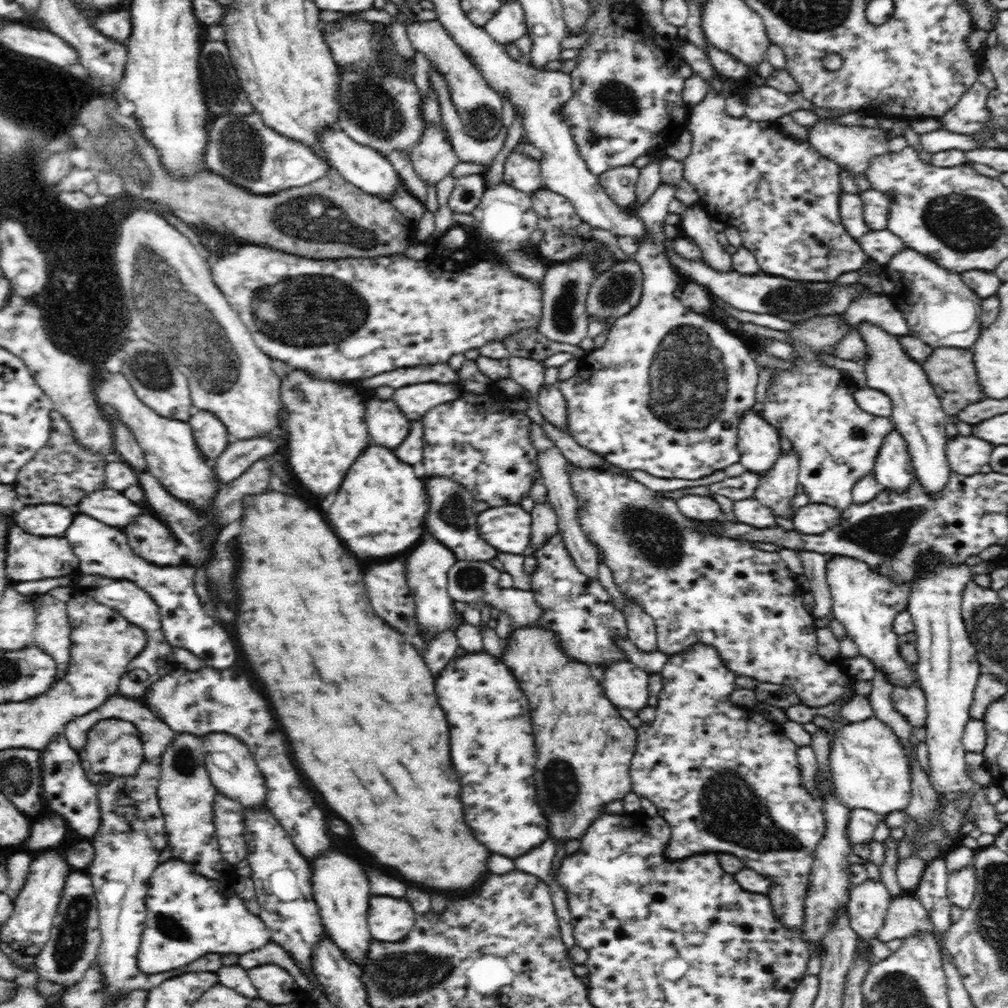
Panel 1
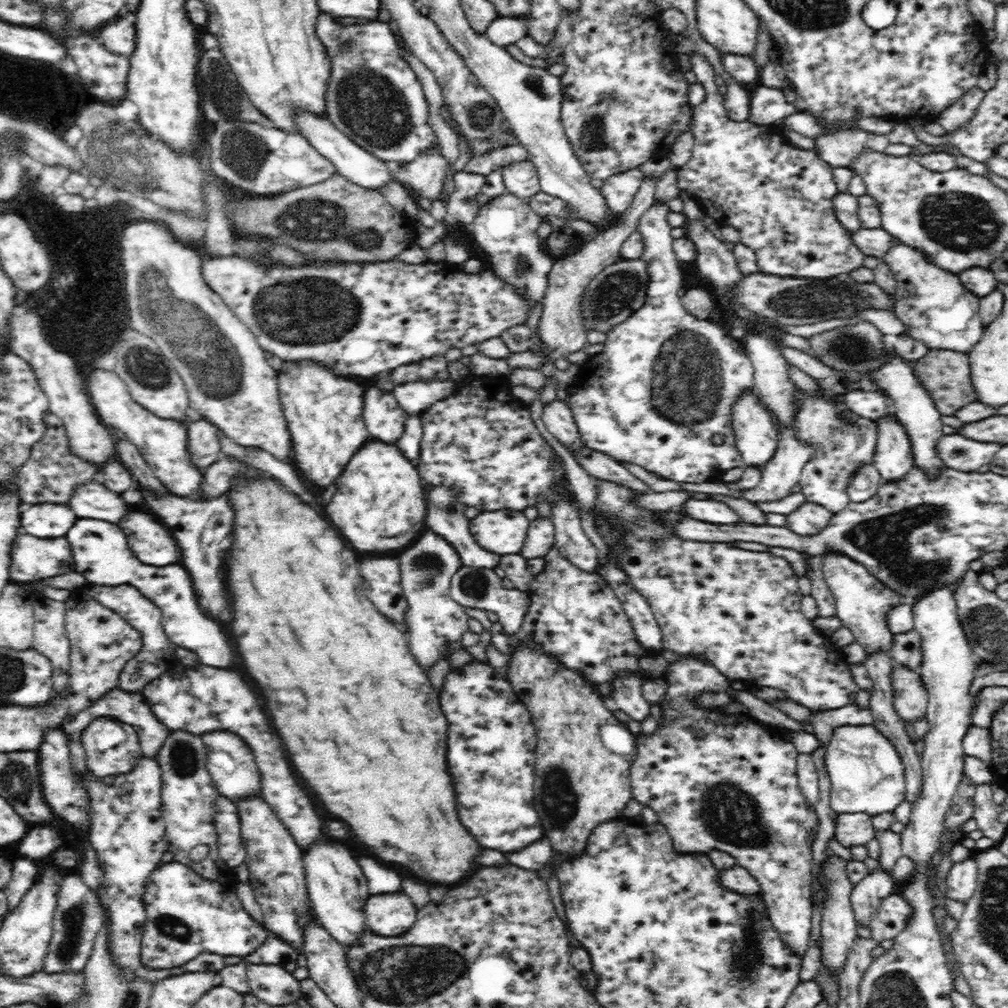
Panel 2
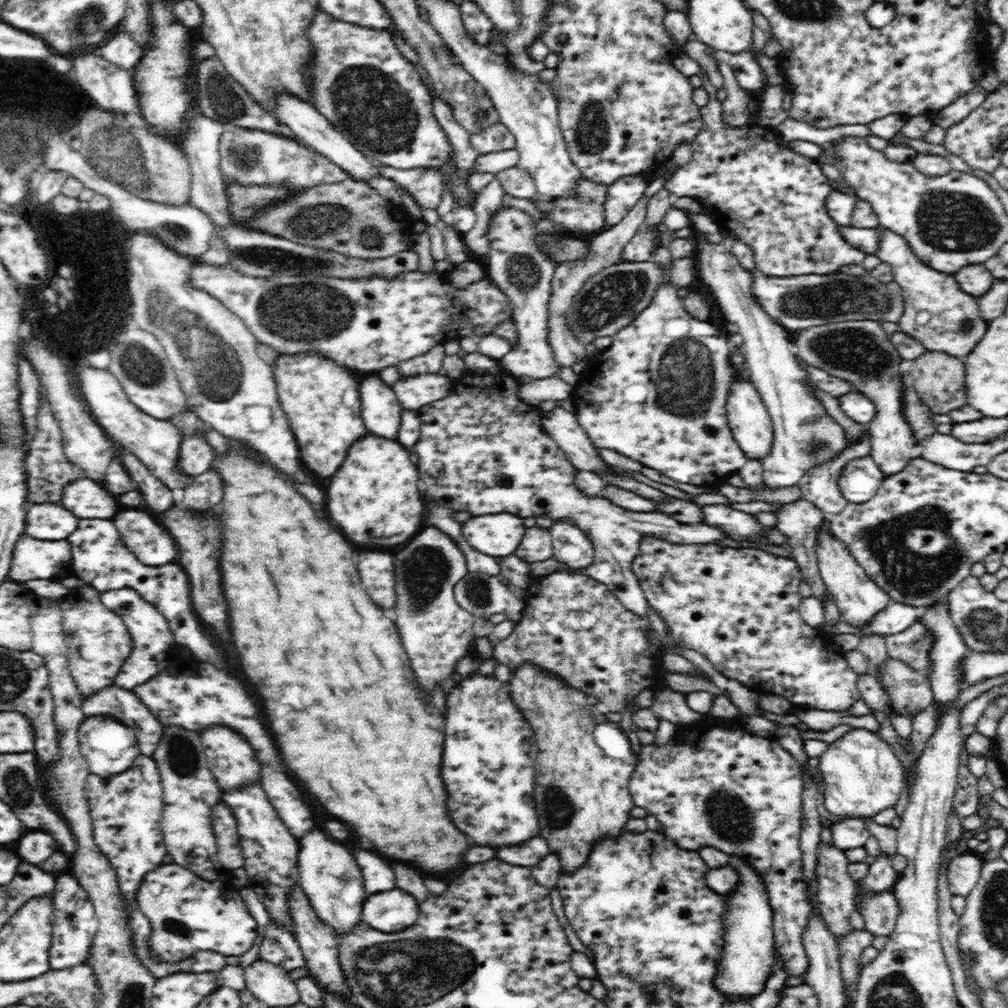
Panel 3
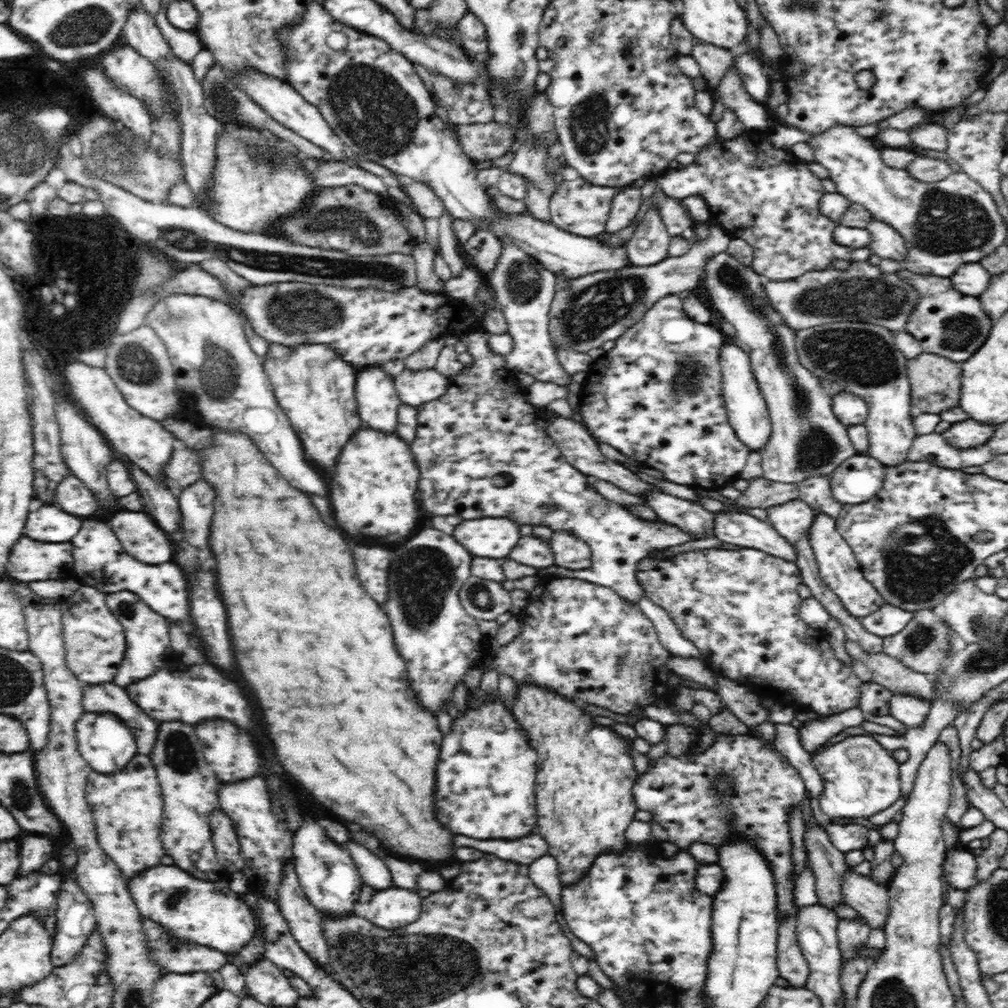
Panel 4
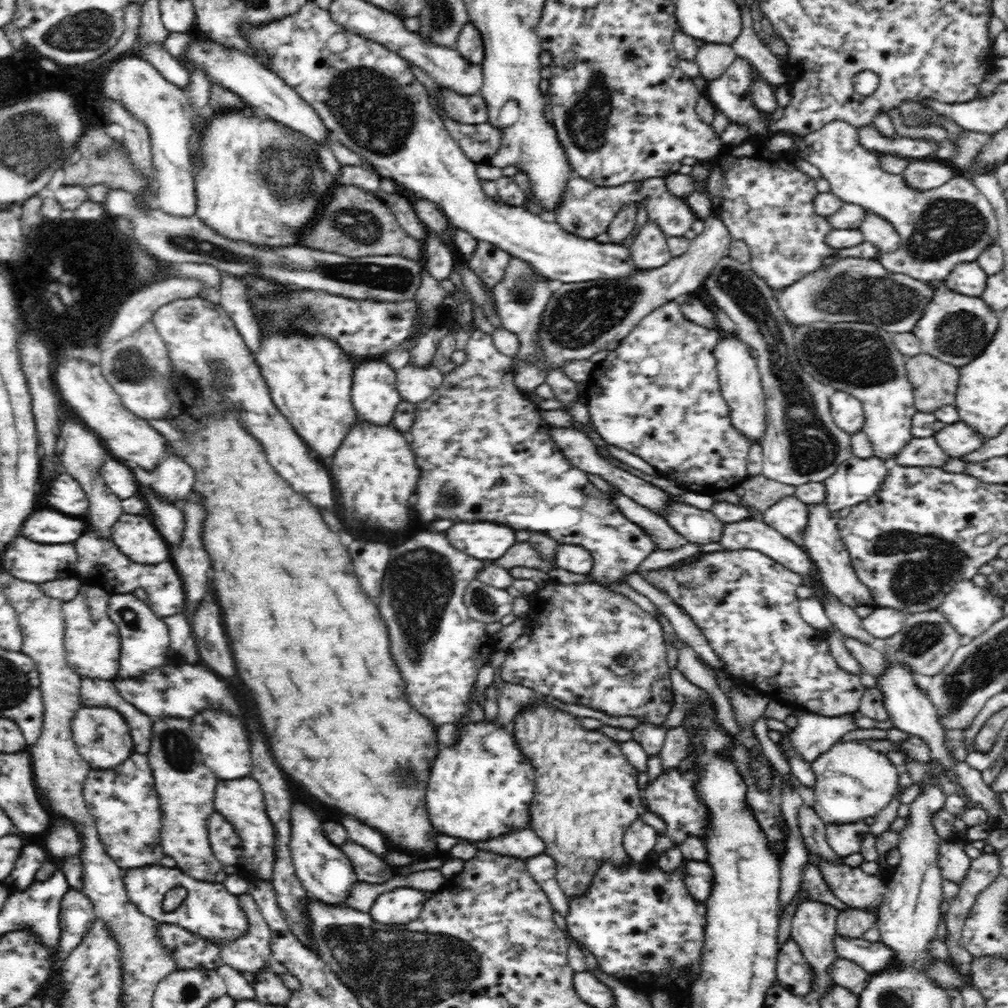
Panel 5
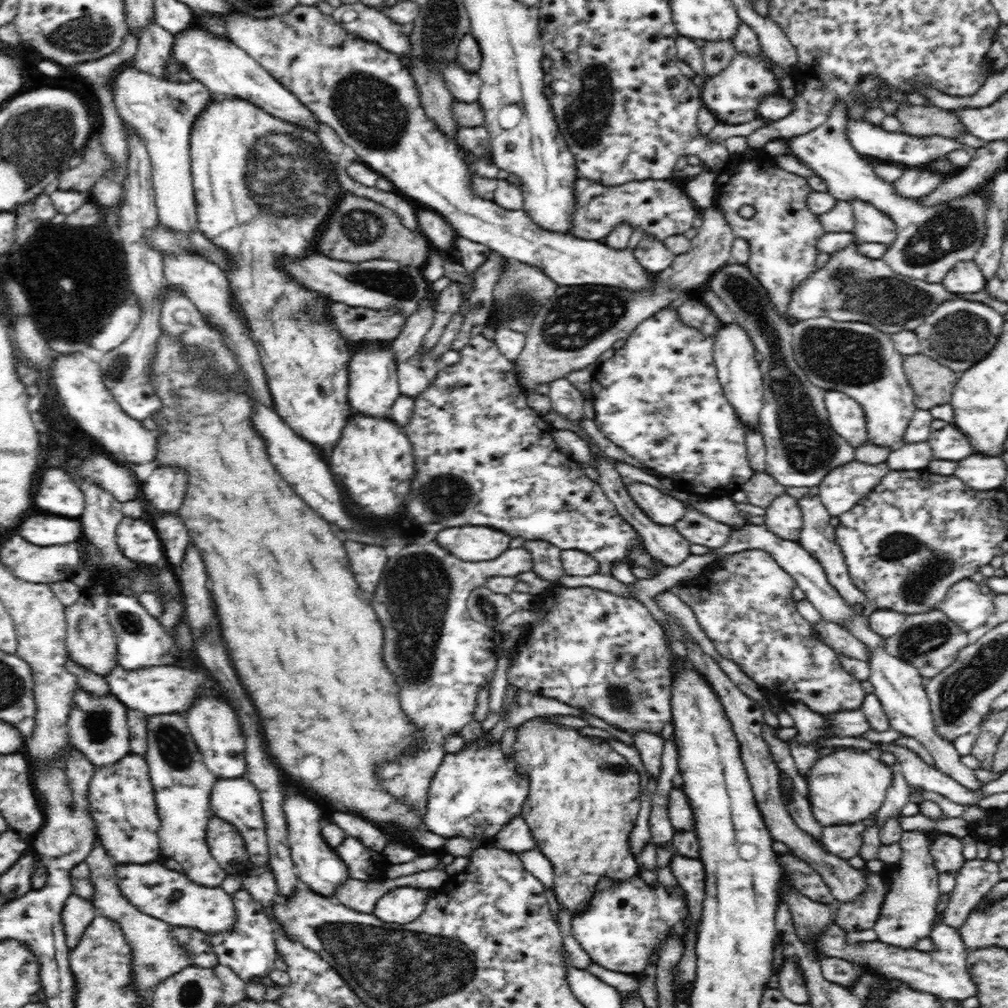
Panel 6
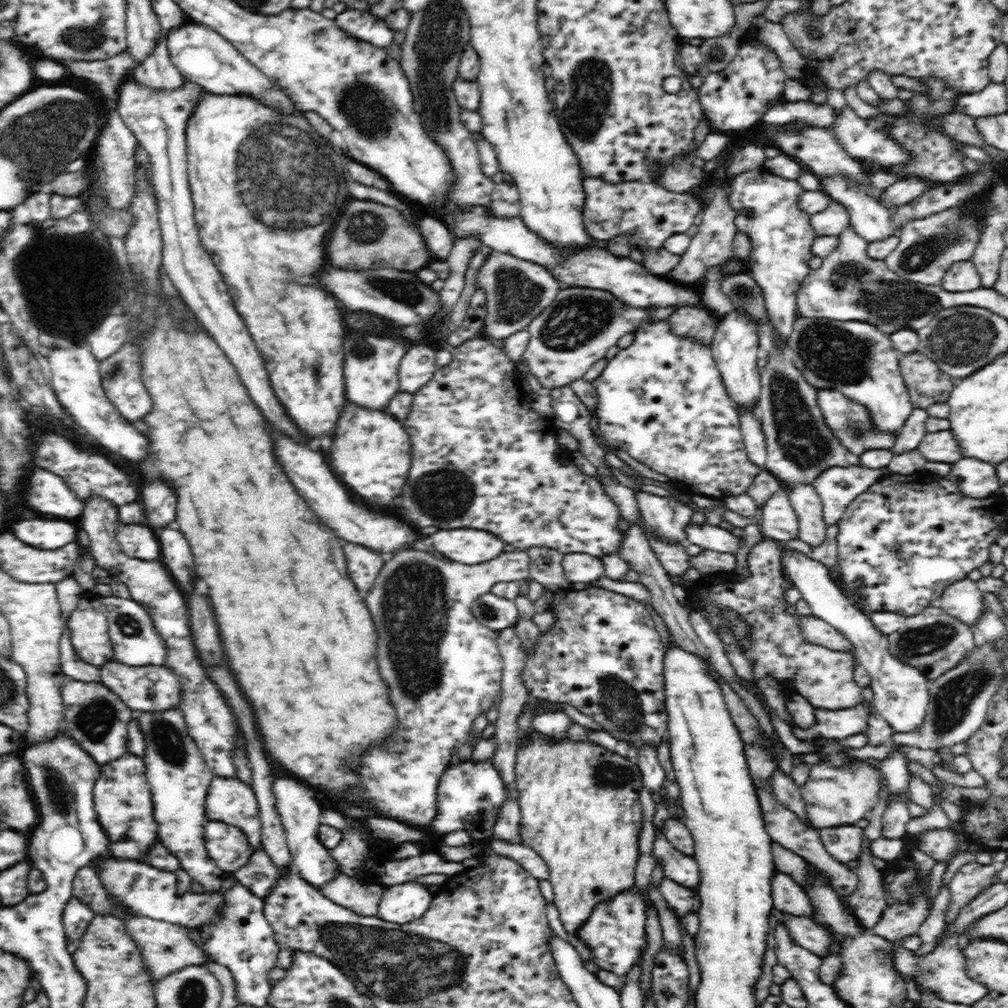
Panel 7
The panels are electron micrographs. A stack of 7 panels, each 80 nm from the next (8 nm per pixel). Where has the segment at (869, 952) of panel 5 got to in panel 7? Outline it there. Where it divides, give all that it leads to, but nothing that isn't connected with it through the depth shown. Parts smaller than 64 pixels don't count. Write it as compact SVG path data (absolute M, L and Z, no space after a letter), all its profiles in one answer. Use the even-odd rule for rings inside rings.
M784 913L781 922L789 930L794 942L822 958L828 956L829 948L833 945L833 934L825 926L818 924L812 917L790 913ZM944 928L943 932L937 936L938 946L923 957L916 957L914 951L896 944L892 950L892 963L905 982L907 978L914 979L920 992L932 991L938 993L938 997L945 1001L972 1006L974 1002L988 994L988 989L969 978L965 967L965 954L958 947L959 935L957 932Z

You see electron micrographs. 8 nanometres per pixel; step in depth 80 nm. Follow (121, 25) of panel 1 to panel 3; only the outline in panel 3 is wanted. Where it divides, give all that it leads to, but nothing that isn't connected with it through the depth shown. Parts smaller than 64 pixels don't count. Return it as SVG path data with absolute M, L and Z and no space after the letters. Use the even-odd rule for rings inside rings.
M125 29L113 31L98 47L98 53L108 62L127 70L130 76L136 74L136 64L140 62L144 50L138 46Z

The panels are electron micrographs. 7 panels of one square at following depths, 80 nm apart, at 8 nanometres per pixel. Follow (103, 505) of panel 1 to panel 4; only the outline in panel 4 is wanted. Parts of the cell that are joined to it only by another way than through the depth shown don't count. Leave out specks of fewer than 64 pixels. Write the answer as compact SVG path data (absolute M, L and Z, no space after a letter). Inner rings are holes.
M73 474L65 476L56 486L54 502L68 514L94 516L98 512L92 492Z

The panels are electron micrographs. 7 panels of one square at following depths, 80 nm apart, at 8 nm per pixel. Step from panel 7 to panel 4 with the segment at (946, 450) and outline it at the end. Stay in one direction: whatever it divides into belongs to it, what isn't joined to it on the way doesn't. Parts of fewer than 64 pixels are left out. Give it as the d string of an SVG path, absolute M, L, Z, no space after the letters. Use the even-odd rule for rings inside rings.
M970 418L951 423L950 427L941 433L946 442L957 448L958 450L966 450L966 448L976 448L980 444L988 442L992 438L993 432L1000 426L992 426L991 424L982 424Z

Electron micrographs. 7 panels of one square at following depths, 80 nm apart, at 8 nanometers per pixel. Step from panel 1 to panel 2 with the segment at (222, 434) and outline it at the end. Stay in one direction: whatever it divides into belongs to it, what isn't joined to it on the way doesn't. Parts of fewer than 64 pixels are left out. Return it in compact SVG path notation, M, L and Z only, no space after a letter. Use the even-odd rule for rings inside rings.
M199 419L186 424L188 433L187 446L189 447L190 460L198 468L206 468L218 460L225 458L220 451L218 434L222 434L217 426L209 420Z

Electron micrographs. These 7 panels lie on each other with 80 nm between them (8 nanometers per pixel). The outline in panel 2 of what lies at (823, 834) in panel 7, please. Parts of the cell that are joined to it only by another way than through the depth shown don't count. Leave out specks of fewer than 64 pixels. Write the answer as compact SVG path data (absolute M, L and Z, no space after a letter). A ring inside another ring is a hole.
M863 812L839 814L835 820L835 828L833 839L848 849L853 846L865 846L875 839L872 817Z

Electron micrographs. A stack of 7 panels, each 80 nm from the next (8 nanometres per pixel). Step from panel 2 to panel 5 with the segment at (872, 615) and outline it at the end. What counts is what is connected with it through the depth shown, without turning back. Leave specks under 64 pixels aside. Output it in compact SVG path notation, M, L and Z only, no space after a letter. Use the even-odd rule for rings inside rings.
M825 504L807 505L807 523L803 530L803 548L818 567L821 582L833 596L854 609L860 618L866 618L879 606L867 586L858 580L852 561L843 543L837 527L837 519L831 517L830 509Z

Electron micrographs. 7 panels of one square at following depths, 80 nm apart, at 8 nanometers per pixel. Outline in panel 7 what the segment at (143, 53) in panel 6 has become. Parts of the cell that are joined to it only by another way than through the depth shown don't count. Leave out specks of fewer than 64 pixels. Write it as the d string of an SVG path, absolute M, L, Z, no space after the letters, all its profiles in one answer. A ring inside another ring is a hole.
M165 32L160 34L158 38L158 44L154 46L154 50L150 52L148 58L144 58L138 66L135 66L131 71L130 77L137 80L138 84L143 84L148 88L153 88L153 90L178 90L185 86L184 77L178 72L178 69L173 65L171 61L165 39Z

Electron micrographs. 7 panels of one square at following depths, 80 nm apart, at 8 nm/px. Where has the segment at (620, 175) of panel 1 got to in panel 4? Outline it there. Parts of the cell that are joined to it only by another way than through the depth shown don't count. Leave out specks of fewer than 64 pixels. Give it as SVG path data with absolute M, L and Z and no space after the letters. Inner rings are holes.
M633 183L620 186L620 192L614 194L612 208L610 208L609 219L605 227L605 232L610 235L617 234L619 231L631 226L640 210L642 189L636 189Z

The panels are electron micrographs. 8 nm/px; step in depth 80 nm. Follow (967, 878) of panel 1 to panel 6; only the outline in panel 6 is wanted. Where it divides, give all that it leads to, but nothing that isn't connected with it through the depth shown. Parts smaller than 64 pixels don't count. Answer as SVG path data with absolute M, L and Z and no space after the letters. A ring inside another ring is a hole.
M934 833L934 842L930 844L936 868L941 872L957 874L966 862L962 855L963 845L959 838L944 833Z

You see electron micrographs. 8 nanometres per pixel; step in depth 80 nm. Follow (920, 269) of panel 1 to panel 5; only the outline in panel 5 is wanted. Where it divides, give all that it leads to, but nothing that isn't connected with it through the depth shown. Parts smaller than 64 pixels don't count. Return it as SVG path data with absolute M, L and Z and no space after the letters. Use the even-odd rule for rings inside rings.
M865 209L865 212L864 222L860 224L858 229L864 235L864 241L878 248L880 255L890 254L890 252L898 250L900 236L891 226L891 223L872 214L868 209ZM946 282L928 283L935 288L935 298L924 308L922 318L916 322L912 331L921 347L922 353L960 369L974 361L987 348L998 328L997 312L984 303L981 297L968 297L950 291Z

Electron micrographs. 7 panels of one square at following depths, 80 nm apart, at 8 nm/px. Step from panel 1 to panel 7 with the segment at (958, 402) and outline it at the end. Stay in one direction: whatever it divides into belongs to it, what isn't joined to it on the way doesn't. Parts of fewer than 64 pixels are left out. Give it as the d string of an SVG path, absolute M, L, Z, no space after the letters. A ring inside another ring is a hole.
M924 351L903 354L900 358L900 371L914 409L927 409L930 405L947 402L958 380L942 372L941 367Z

